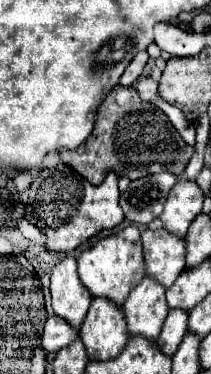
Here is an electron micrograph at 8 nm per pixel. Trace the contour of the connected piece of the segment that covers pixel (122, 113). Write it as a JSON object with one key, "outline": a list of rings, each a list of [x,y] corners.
{"outline":[[[132,88],[114,90],[112,96],[100,104],[92,140],[94,144],[86,142],[76,150],[60,150],[60,160],[88,182],[102,182],[108,172],[128,176],[130,180],[164,170],[182,176],[194,154],[194,146],[184,144],[168,116],[158,110],[156,104],[144,102]]]}

